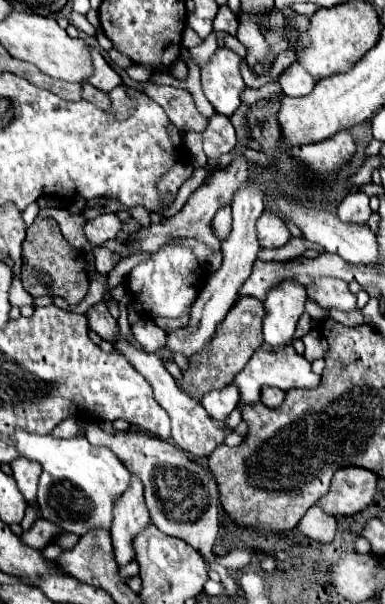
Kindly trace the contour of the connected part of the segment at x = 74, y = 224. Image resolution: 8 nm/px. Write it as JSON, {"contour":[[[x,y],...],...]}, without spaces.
{"contour":[[[47,208],[41,209],[38,216],[42,218],[52,217],[60,227],[64,238],[74,247],[89,252],[92,245],[83,233],[83,226],[86,219],[83,214],[71,214],[65,209]]]}

